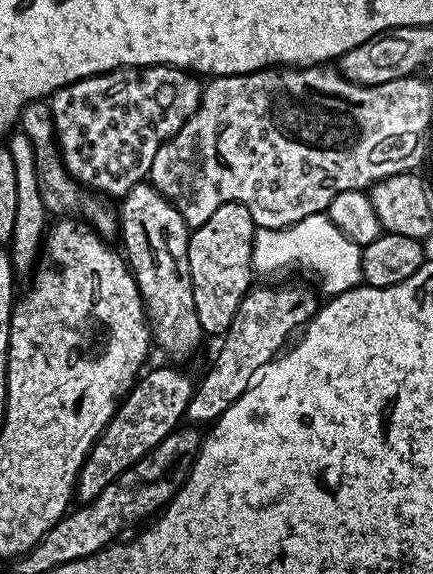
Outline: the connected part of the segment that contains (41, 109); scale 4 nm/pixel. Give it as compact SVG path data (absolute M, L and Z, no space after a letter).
M47 101L31 102L24 106L20 113L19 129L30 140L34 148L34 160L36 161L36 175L38 176L38 188L46 208L56 216L76 216L81 210L83 221L91 226L101 238L112 240L118 234L118 214L115 209L107 206L107 201L101 200L95 193L81 187L68 175L68 169L64 167L64 161L60 159L60 148L56 141L56 129L52 123L52 112Z

